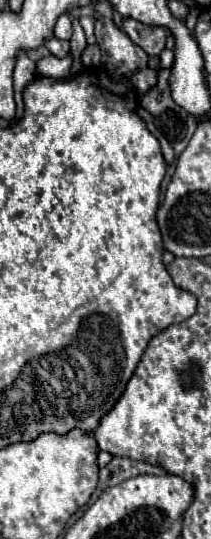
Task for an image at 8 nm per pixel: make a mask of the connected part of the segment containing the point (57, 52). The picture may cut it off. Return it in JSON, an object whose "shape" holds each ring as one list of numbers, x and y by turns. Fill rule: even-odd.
{"shape":[[48,38,44,42,44,46,54,54,54,56,66,56,68,50,70,50,70,44,64,42,64,40,58,40,58,38]]}

